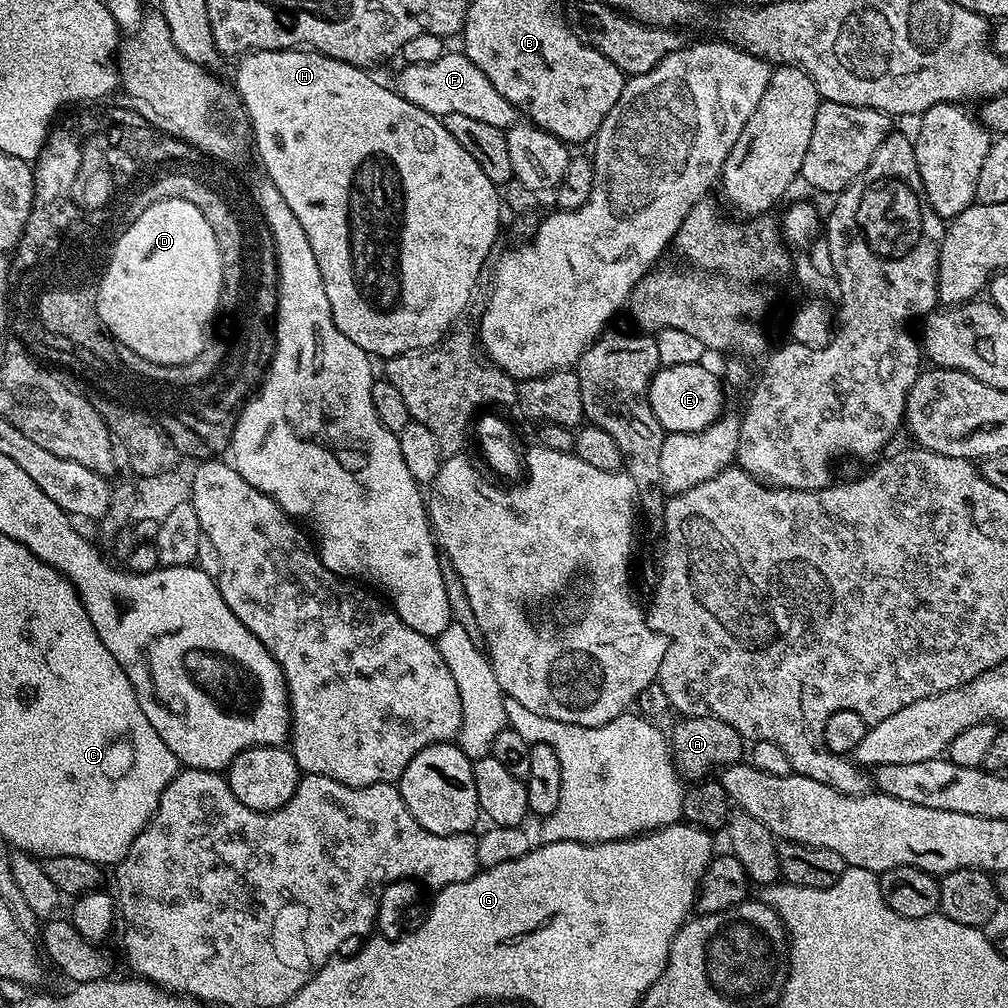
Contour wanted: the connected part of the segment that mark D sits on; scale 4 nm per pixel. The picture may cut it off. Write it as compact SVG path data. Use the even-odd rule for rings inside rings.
M162 200L154 202L148 210L144 210L138 215L136 221L126 229L116 244L113 245L111 256L106 261L99 278L99 288L97 290L97 314L103 321L103 327L110 330L112 336L118 338L121 345L128 345L130 350L137 352L142 358L145 356L188 356L188 348L199 348L202 346L200 335L204 331L209 331L210 321L217 313L217 289L223 284L222 258L220 257L214 233L207 225L206 218L201 210L190 202L184 200Z

